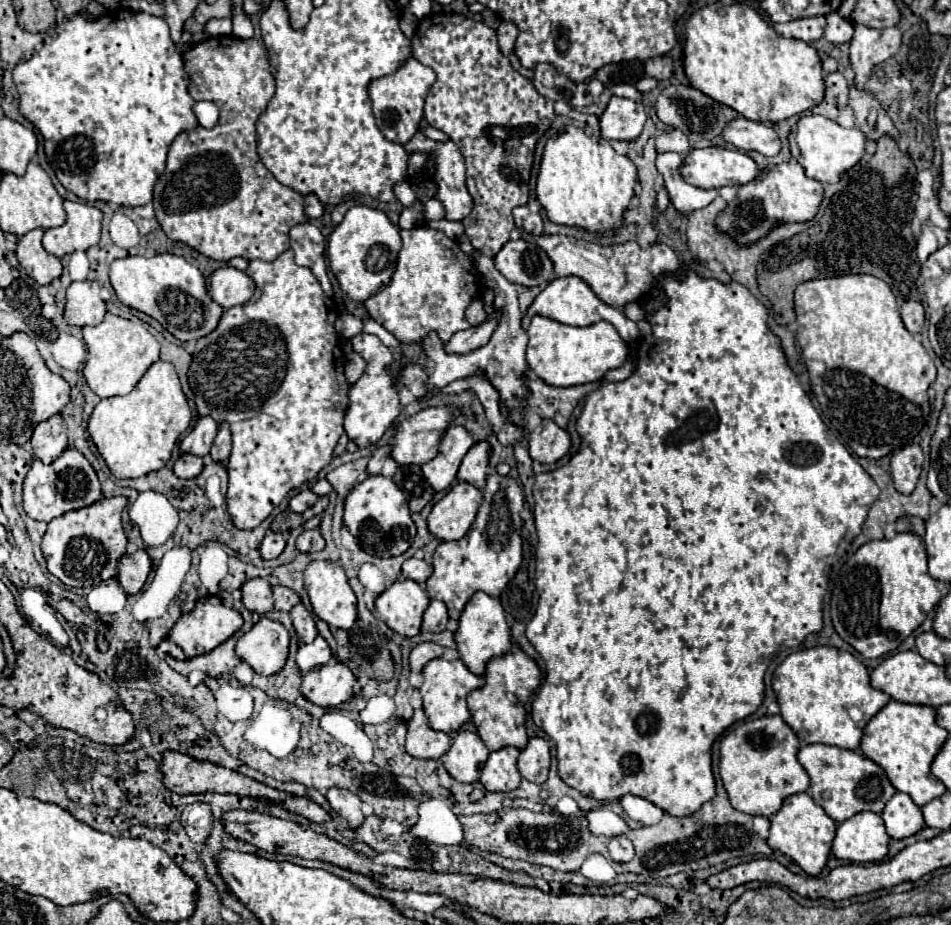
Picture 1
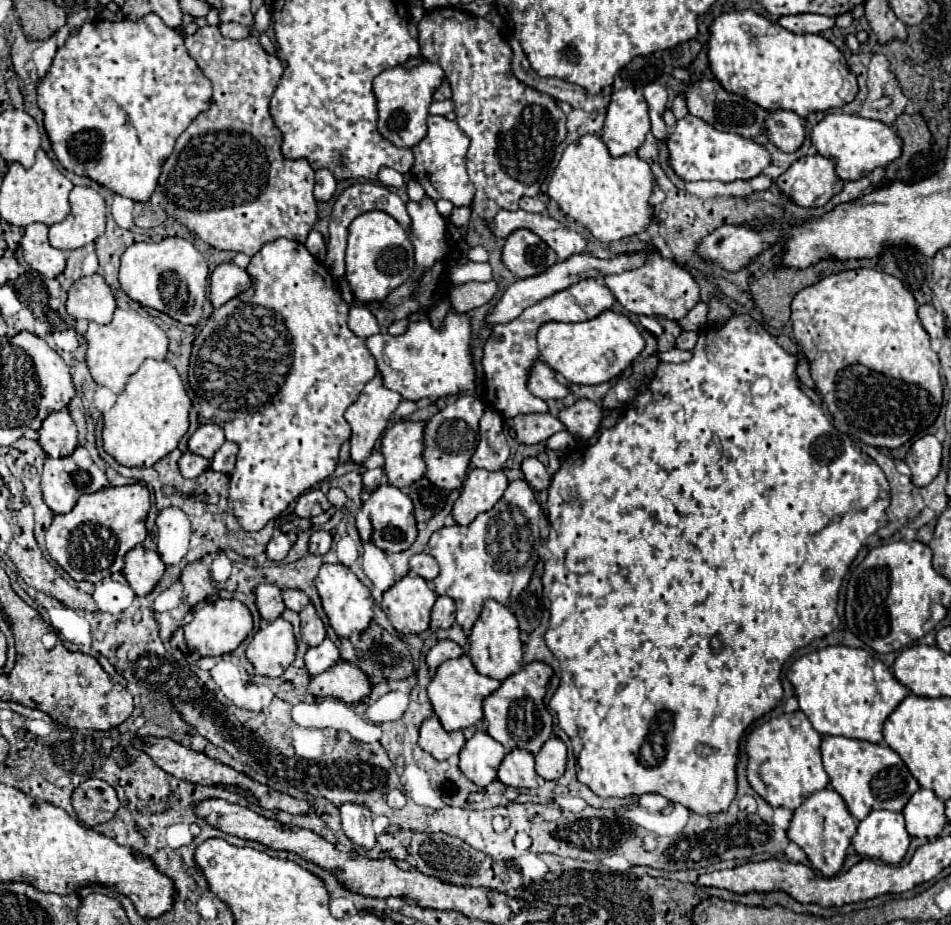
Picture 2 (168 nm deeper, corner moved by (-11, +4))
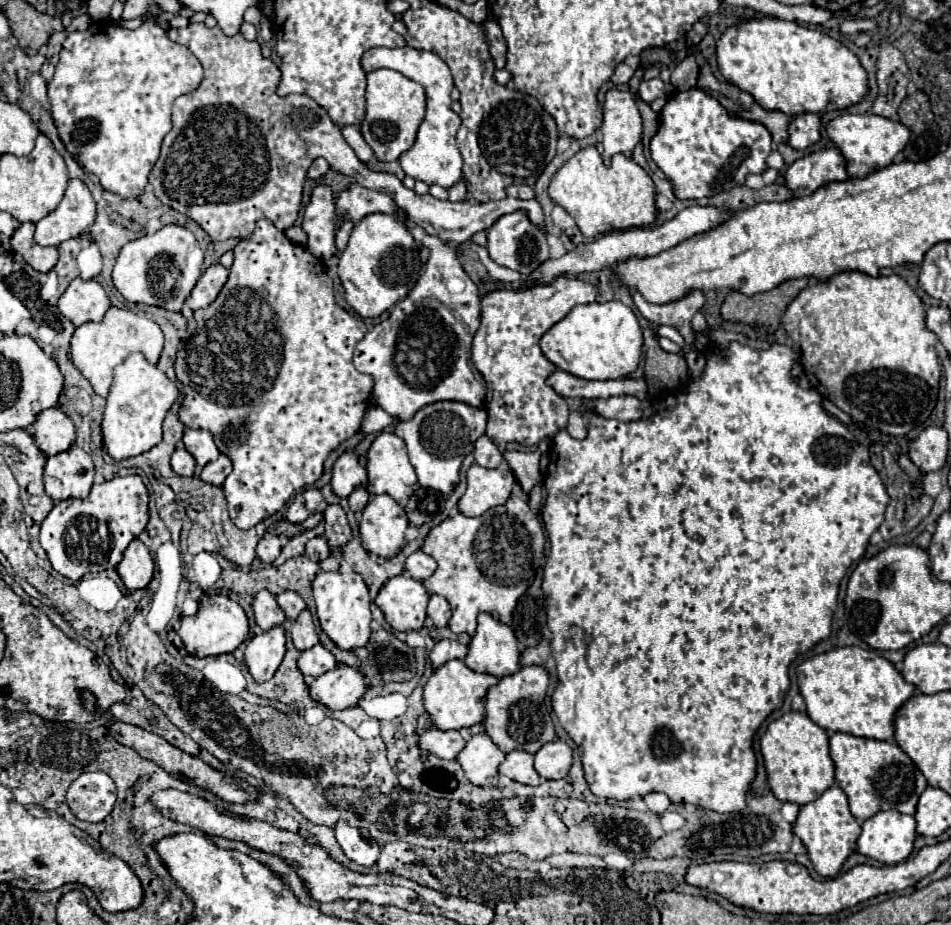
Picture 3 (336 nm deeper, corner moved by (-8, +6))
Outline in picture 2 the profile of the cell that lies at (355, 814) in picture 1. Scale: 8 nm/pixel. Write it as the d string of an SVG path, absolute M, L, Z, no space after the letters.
M343 804L339 808L341 812L341 824L343 824L343 832L345 836L365 848L371 850L375 846L375 832L373 832L373 820L371 820L371 812L363 806L357 804Z

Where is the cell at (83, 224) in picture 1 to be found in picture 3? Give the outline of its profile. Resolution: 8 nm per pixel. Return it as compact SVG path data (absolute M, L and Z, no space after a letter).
M70 180L58 208L36 222L34 240L40 246L58 246L82 236L96 220L96 202L82 180Z

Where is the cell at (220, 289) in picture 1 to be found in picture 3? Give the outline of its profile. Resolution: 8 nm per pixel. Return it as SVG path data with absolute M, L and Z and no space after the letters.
M212 264L210 268L204 270L202 278L194 286L194 292L190 294L190 300L186 300L186 306L190 310L206 308L208 304L212 304L216 300L216 296L224 288L226 280L228 280L228 270L222 264Z

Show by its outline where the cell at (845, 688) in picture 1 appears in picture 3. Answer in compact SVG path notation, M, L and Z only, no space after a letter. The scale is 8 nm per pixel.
M860 646L834 648L812 656L796 668L796 676L812 722L826 732L846 732L874 740L892 740L894 714L916 692L892 662Z

